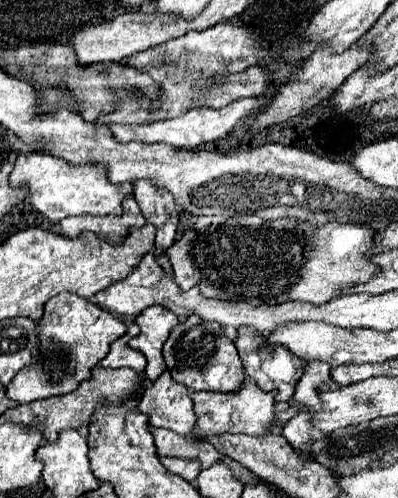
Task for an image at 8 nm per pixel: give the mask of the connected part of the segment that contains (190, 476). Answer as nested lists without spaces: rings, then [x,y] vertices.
[[[160,458],[160,462],[164,464],[164,468],[168,468],[168,472],[178,474],[180,478],[194,482],[200,474],[200,462],[198,460],[180,460],[180,458]]]

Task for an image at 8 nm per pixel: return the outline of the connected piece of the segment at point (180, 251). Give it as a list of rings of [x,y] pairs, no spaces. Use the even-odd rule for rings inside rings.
[[[234,216],[234,218],[228,218],[224,224],[220,226],[210,226],[202,232],[202,236],[196,232],[196,230],[186,230],[186,234],[176,240],[166,252],[170,256],[170,262],[172,262],[172,270],[174,270],[174,280],[176,284],[180,286],[180,290],[188,290],[192,286],[198,286],[202,290],[202,294],[206,298],[216,298],[216,300],[228,300],[228,302],[250,302],[250,304],[282,304],[282,302],[310,302],[310,304],[326,304],[328,300],[336,298],[340,292],[340,288],[346,288],[346,286],[354,286],[354,284],[364,284],[370,280],[370,276],[376,272],[376,266],[368,260],[368,250],[372,248],[374,244],[374,234],[368,226],[356,226],[356,224],[338,224],[338,222],[330,222],[322,228],[314,228],[314,224],[304,224],[304,222],[296,222],[296,220],[274,220],[274,222],[262,222],[260,216]]]

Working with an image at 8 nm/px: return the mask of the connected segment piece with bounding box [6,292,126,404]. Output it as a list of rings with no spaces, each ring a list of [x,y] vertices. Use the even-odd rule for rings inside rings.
[[[62,292],[48,300],[44,316],[36,326],[36,334],[40,348],[38,360],[20,370],[20,374],[16,374],[6,386],[6,394],[20,404],[30,404],[34,400],[58,394],[70,394],[80,382],[90,380],[92,368],[108,354],[110,344],[126,334],[126,324],[114,318],[108,310],[72,292]]]

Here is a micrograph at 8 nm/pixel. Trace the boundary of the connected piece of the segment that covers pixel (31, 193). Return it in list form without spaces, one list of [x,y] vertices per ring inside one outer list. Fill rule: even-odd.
[[[18,154],[16,166],[12,170],[12,186],[26,186],[28,198],[40,214],[50,222],[60,222],[68,216],[94,214],[94,216],[116,216],[122,212],[122,200],[132,196],[132,184],[112,184],[104,164],[80,164],[72,166],[66,160],[48,154]]]

